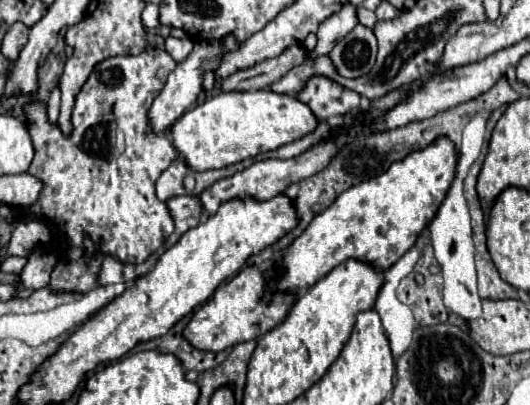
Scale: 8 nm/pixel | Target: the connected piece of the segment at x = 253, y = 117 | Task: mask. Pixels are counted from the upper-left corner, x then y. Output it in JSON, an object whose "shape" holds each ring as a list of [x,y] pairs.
{"shape":[[[229,91],[229,93],[219,93],[207,99],[203,105],[197,105],[189,111],[185,111],[171,127],[169,135],[173,141],[175,151],[183,157],[187,167],[193,171],[209,171],[209,169],[221,169],[233,163],[239,163],[243,159],[255,157],[257,153],[273,151],[285,143],[291,143],[295,139],[301,139],[303,135],[311,133],[317,127],[315,115],[301,103],[297,97],[291,95],[277,95],[273,91]]]}

